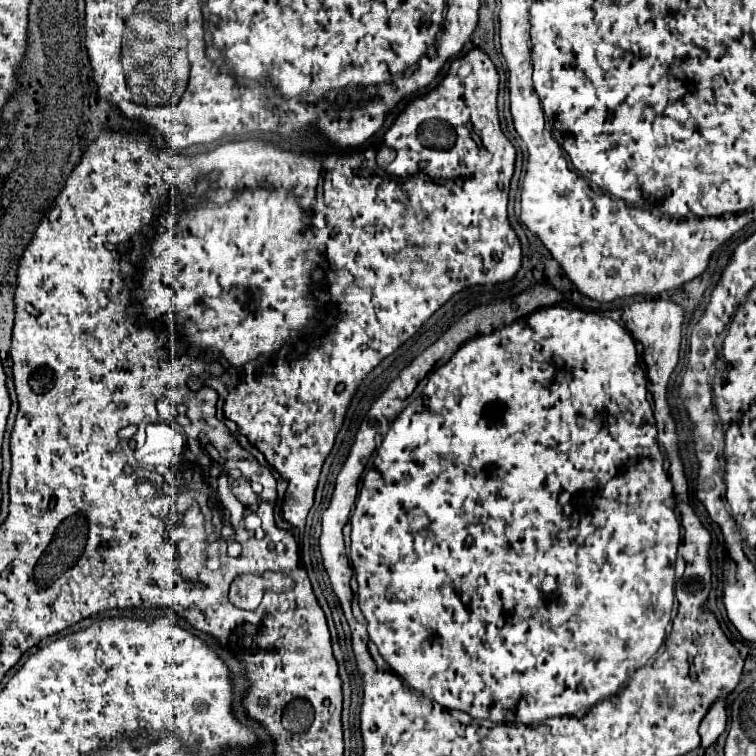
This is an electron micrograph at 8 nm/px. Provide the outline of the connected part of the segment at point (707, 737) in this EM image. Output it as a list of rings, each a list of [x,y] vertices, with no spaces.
[[[722,698],[720,702],[714,702],[712,710],[708,710],[708,714],[704,716],[704,722],[700,724],[700,746],[702,748],[710,748],[720,734],[726,730],[726,700]]]

